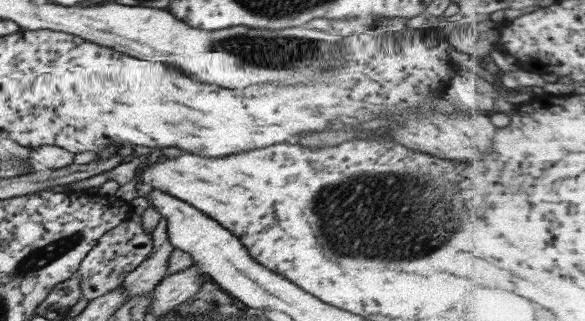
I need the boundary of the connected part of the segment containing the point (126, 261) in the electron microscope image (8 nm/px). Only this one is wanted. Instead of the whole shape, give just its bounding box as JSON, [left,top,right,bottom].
[76,215,151,301]

